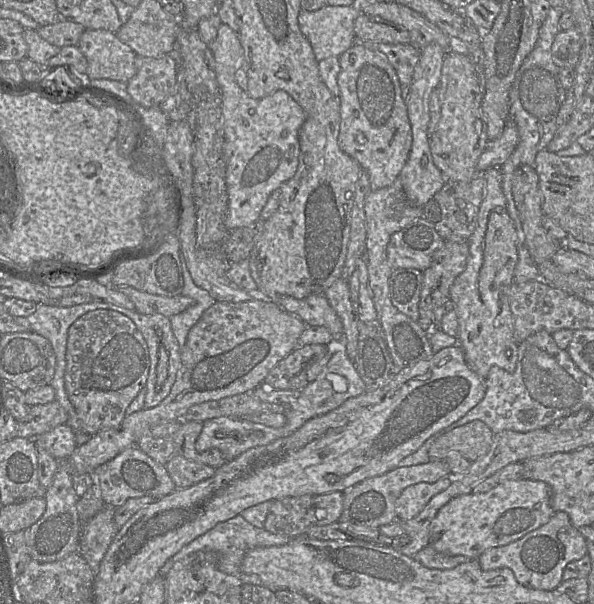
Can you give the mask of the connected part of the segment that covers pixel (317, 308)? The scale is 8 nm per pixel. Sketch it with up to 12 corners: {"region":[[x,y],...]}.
{"region":[[324,294],[281,296],[282,309],[342,340],[342,322]]}

